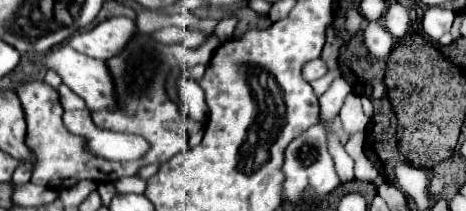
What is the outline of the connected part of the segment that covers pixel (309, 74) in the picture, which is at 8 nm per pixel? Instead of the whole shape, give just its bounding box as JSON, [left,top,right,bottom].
[303,58,327,82]

